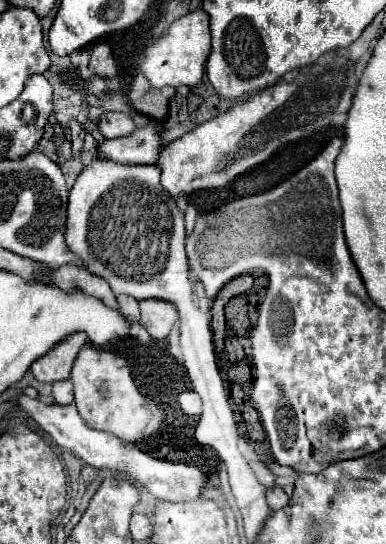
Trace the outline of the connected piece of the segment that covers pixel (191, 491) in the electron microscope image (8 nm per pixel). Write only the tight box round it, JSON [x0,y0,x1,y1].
[18,396,206,502]

